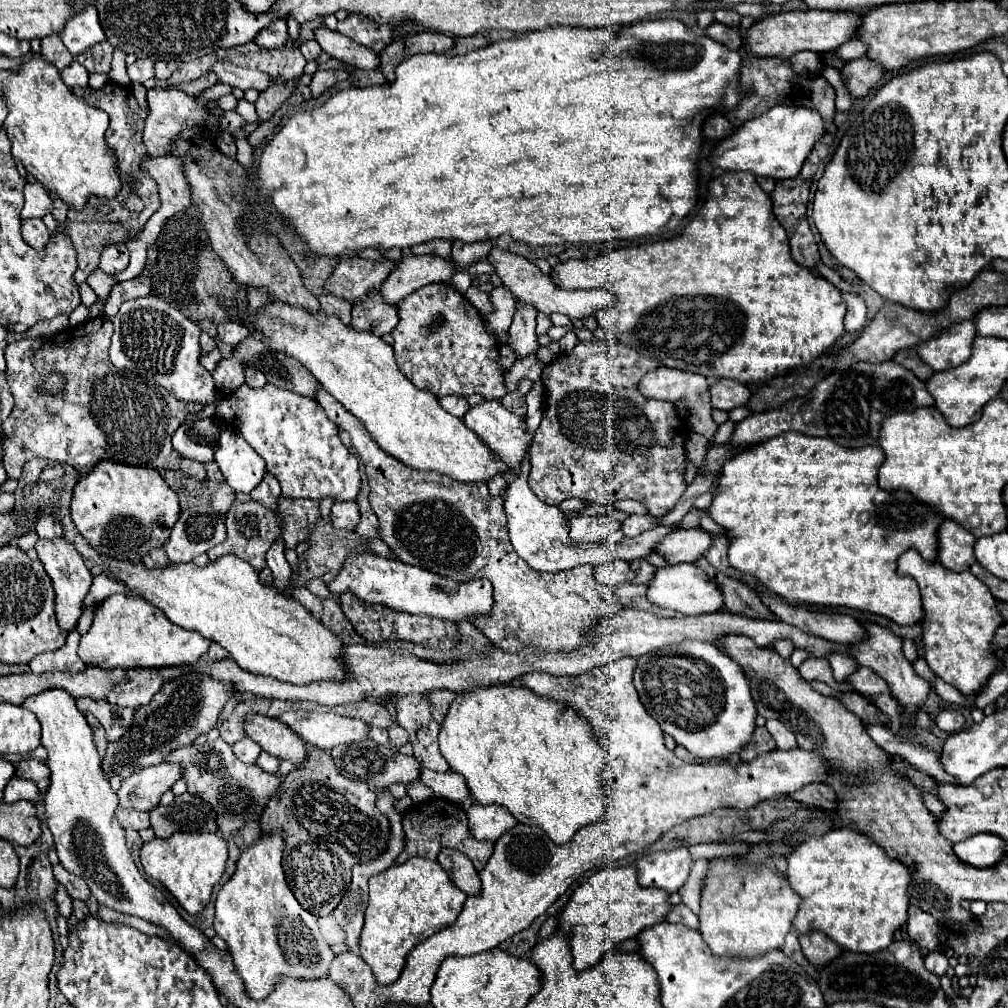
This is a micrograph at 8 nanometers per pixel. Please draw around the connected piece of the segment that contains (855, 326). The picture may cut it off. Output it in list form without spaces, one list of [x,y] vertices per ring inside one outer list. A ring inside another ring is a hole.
[[[843,292],[843,298],[847,302],[847,314],[845,314],[845,332],[853,334],[853,332],[861,332],[865,328],[867,322],[867,308],[861,296],[855,294],[847,294]]]

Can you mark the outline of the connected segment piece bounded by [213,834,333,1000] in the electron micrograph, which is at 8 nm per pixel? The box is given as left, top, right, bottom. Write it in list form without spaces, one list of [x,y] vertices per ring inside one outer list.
[[[261,834],[241,852],[233,876],[217,892],[213,928],[229,944],[235,970],[253,1000],[263,1000],[279,976],[321,978],[333,960],[331,948],[319,934],[317,918],[297,902],[287,886],[281,868],[283,850],[281,834]]]

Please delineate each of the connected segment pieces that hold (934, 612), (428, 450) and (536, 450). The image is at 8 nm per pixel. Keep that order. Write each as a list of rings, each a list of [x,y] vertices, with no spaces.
[[[915,548],[899,556],[897,574],[911,576],[919,584],[923,600],[923,618],[919,624],[929,668],[961,694],[969,696],[977,692],[995,668],[995,656],[989,644],[995,630],[1005,622],[989,588],[969,572],[947,572],[939,562],[925,560]]]
[[[281,302],[273,306],[265,304],[259,310],[259,314],[253,318],[253,328],[259,328],[269,338],[271,348],[299,360],[339,404],[343,404],[353,416],[357,416],[363,422],[363,426],[379,442],[379,446],[389,456],[403,462],[405,466],[421,470],[421,472],[435,472],[441,476],[449,476],[465,484],[469,482],[487,484],[493,476],[509,472],[509,466],[501,462],[499,458],[495,458],[489,446],[485,446],[485,442],[481,442],[481,438],[473,430],[469,430],[461,422],[461,418],[445,412],[431,392],[415,388],[399,372],[393,358],[393,348],[385,344],[379,336],[375,336],[373,332],[357,332],[351,326],[341,324],[337,318],[327,318],[321,312],[305,314],[303,308],[291,308]]]
[[[615,340],[577,342],[573,352],[559,356],[545,366],[541,382],[545,386],[545,410],[539,428],[533,434],[529,448],[531,490],[547,504],[561,504],[569,498],[579,498],[591,504],[611,506],[617,500],[633,498],[643,502],[649,514],[661,518],[673,510],[683,496],[685,482],[685,438],[689,426],[675,414],[669,402],[643,398],[637,390],[639,380],[659,364]]]

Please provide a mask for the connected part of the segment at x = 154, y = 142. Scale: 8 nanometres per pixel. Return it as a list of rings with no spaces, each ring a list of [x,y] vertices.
[[[151,88],[147,92],[147,102],[149,102],[149,116],[147,116],[147,122],[145,122],[145,130],[143,130],[143,142],[147,146],[147,152],[151,156],[165,156],[171,152],[169,148],[169,142],[173,138],[177,138],[185,126],[191,126],[191,124],[197,124],[201,126],[205,132],[217,132],[217,128],[220,126],[220,118],[223,115],[223,111],[217,106],[215,100],[209,100],[205,106],[199,106],[197,104],[197,98],[193,96],[187,96],[185,92],[179,92],[175,88]]]

